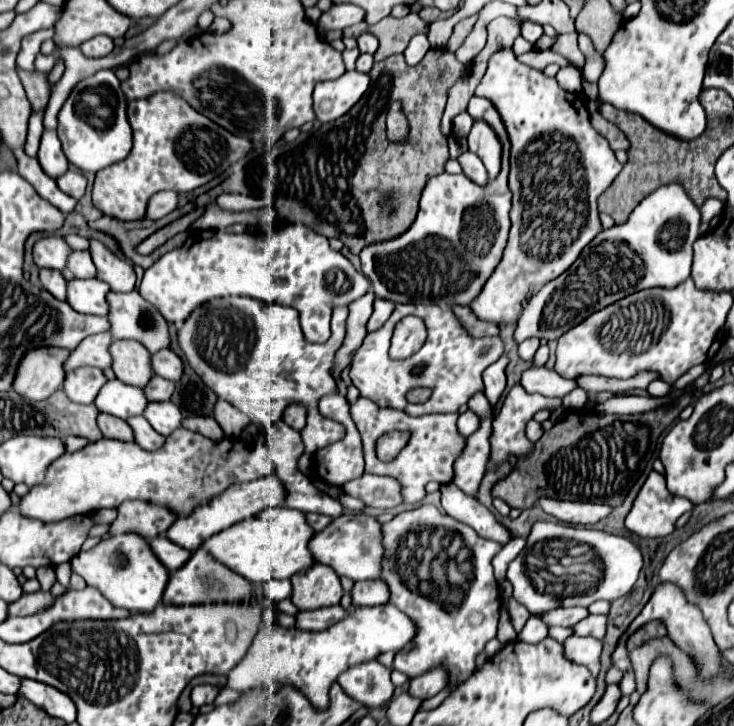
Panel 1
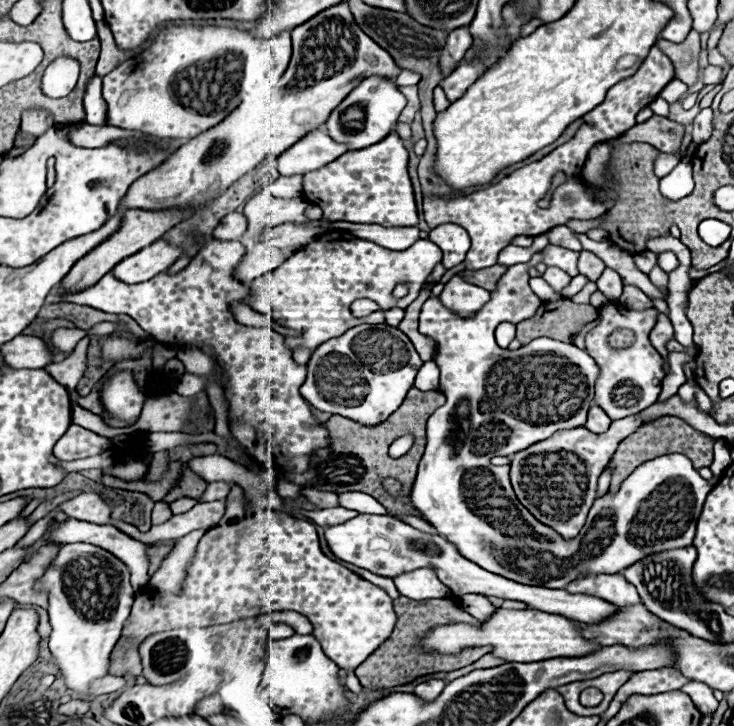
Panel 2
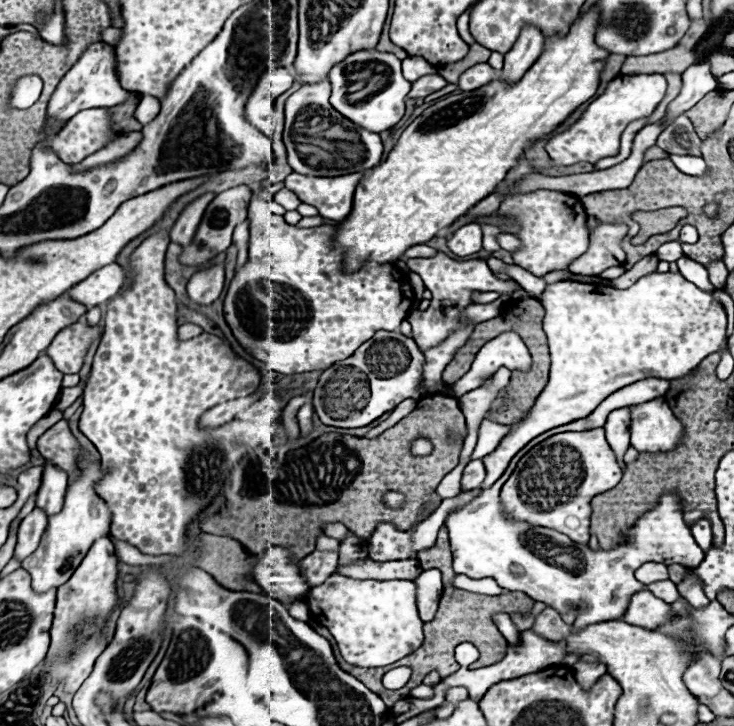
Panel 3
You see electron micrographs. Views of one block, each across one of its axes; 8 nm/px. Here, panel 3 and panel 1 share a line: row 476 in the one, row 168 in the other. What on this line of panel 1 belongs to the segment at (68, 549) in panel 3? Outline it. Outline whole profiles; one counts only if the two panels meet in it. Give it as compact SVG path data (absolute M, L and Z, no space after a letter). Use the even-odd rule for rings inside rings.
M100 70L92 78L86 78L80 84L76 84L76 88L72 90L72 94L68 96L68 100L64 102L58 114L58 138L62 142L62 150L68 162L82 172L98 172L114 162L124 160L132 150L132 128L128 124L126 106L128 100L120 90L120 80L116 78L114 70Z

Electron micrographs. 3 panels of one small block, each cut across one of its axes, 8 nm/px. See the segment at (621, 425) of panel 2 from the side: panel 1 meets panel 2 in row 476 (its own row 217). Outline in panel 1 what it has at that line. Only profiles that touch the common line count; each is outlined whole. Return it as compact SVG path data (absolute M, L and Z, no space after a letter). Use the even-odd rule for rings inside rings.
M498 50L490 58L488 70L480 86L476 88L476 96L484 96L494 102L494 108L498 110L498 114L502 114L502 122L510 138L512 148L508 186L512 190L512 228L502 262L498 264L478 298L470 304L470 308L482 320L508 324L518 320L528 294L568 270L580 256L582 248L598 234L598 230L602 230L596 200L618 176L622 164L616 160L608 140L592 128L586 102L578 94L562 90L556 78L548 78L544 72L520 64L512 50Z

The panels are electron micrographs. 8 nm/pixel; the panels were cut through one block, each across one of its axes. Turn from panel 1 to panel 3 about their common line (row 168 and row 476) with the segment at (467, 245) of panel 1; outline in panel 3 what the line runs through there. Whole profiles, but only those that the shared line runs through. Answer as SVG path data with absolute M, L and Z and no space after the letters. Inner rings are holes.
M510 472L498 478L494 486L480 490L472 502L448 514L444 524L450 536L454 572L470 578L494 578L498 586L524 592L538 602L550 604L558 612L578 608L576 628L622 618L630 596L644 590L634 578L634 570L644 562L698 566L704 560L702 548L682 518L682 506L676 494L662 494L658 506L638 518L636 526L626 532L632 534L632 542L618 544L610 550L592 550L586 544L572 542L558 530L510 520L500 506L500 484L504 484L508 476ZM546 560L558 562L552 564Z

